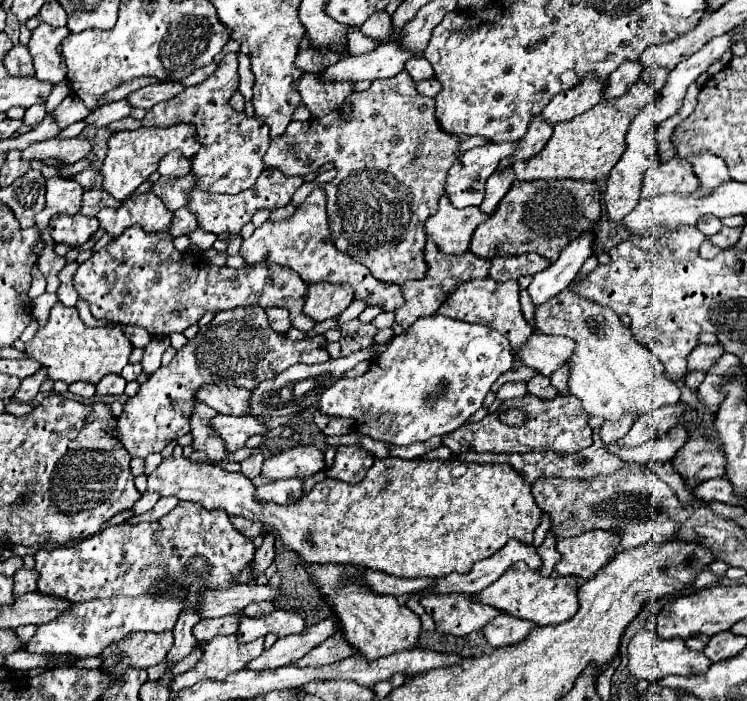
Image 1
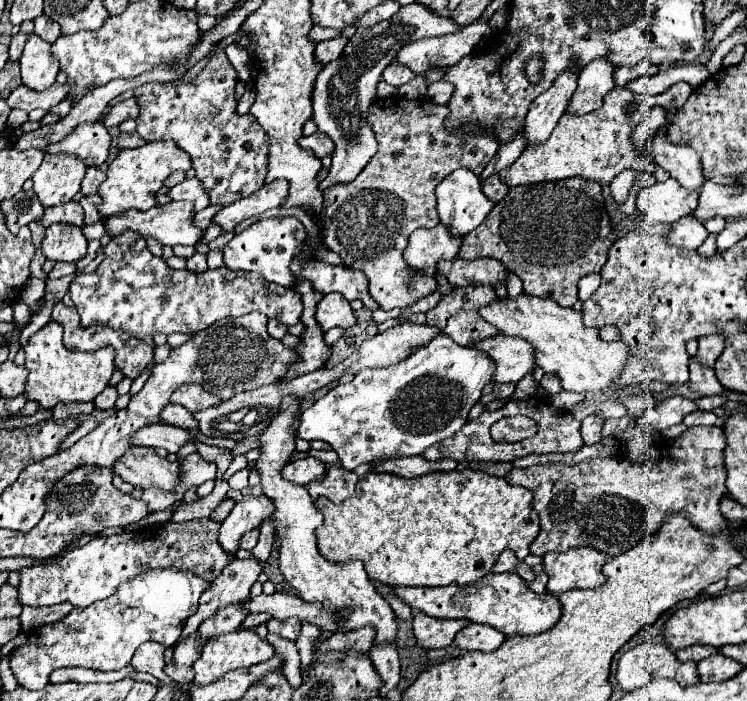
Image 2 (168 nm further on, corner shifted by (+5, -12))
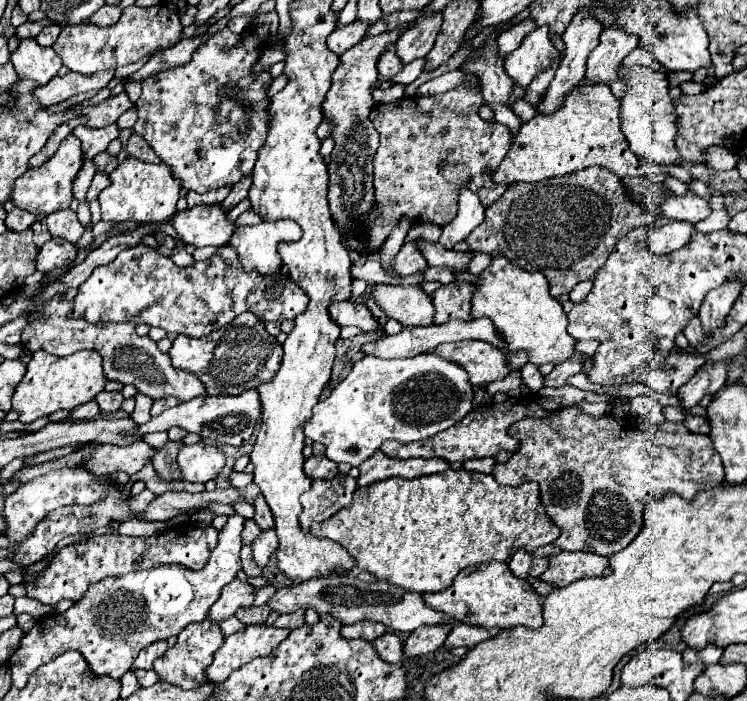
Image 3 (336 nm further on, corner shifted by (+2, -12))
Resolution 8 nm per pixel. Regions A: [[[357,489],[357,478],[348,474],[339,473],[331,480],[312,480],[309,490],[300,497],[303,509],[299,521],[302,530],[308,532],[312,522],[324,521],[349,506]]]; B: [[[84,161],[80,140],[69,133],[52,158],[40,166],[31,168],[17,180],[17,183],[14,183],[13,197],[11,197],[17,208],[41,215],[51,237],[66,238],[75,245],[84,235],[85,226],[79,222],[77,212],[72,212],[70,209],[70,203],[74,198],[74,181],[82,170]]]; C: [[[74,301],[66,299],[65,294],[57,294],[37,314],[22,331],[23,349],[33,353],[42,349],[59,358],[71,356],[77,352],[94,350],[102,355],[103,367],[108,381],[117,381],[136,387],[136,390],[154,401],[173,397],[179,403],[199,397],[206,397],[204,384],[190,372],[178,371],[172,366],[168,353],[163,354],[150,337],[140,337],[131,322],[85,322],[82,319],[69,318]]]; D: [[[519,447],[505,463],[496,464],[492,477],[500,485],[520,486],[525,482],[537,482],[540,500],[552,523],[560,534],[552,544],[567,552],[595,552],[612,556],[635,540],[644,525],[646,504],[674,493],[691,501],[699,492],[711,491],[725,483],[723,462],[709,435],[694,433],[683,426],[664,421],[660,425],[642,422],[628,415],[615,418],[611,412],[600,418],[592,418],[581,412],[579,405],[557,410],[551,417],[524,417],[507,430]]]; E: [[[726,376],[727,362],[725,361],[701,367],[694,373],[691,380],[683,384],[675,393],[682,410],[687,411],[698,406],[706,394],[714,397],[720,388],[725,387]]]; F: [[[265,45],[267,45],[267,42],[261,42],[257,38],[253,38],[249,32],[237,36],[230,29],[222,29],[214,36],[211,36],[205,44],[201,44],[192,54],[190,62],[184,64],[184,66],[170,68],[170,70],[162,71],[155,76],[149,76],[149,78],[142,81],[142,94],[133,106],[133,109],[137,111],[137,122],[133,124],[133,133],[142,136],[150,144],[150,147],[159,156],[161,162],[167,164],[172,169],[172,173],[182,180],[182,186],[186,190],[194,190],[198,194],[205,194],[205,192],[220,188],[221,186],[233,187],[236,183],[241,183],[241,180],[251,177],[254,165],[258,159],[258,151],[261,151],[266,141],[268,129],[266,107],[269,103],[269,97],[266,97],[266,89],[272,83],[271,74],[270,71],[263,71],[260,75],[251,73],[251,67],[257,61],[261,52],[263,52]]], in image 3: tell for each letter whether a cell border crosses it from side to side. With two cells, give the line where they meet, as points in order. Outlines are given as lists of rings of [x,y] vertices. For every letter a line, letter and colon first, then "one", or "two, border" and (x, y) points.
A: one
B: two, border (69, 207), (56, 209), (42, 217)
C: one
D: one
E: one
F: one

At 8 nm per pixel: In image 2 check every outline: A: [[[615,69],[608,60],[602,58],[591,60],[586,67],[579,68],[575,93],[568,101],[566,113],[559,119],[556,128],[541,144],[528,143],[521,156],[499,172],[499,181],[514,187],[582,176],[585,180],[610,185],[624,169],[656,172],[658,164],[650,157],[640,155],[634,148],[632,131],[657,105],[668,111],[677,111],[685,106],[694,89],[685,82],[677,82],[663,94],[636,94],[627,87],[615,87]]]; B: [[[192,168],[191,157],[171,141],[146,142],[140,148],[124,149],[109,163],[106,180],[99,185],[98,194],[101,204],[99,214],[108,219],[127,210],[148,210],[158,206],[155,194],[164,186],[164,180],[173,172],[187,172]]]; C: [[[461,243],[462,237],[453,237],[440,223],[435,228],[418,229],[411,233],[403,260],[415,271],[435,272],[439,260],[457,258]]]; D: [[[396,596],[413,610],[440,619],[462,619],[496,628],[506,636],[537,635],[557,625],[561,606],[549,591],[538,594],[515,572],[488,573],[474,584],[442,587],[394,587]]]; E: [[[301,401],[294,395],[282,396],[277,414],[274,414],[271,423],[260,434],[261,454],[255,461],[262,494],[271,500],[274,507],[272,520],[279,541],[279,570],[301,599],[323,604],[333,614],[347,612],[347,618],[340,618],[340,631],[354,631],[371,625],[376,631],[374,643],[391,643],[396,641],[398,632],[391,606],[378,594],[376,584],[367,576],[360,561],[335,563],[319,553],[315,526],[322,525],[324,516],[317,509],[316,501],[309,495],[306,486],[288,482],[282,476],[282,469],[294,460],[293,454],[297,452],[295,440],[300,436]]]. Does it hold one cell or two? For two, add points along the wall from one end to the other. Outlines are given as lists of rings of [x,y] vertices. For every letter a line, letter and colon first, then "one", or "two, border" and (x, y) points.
A: two, border (614, 87), (602, 98), (602, 102), (593, 111), (589, 111), (586, 114), (566, 112)
B: one
C: one
D: one
E: one

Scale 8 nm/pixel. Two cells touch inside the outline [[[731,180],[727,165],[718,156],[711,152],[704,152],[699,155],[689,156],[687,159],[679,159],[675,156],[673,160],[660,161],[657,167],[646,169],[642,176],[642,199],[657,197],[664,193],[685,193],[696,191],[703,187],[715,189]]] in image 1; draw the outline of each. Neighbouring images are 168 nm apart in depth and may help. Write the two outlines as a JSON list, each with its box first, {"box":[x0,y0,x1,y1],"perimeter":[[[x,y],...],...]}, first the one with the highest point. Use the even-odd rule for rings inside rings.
[{"box":[687,152,731,189],"perimeter":[[[711,152],[689,156],[687,161],[692,164],[693,172],[700,179],[700,187],[715,189],[731,180],[727,165],[718,156]]]},{"box":[642,159,700,199],"perimeter":[[[687,159],[660,161],[657,167],[646,169],[642,176],[642,199],[657,197],[664,193],[696,191],[700,179],[693,172]]]}]

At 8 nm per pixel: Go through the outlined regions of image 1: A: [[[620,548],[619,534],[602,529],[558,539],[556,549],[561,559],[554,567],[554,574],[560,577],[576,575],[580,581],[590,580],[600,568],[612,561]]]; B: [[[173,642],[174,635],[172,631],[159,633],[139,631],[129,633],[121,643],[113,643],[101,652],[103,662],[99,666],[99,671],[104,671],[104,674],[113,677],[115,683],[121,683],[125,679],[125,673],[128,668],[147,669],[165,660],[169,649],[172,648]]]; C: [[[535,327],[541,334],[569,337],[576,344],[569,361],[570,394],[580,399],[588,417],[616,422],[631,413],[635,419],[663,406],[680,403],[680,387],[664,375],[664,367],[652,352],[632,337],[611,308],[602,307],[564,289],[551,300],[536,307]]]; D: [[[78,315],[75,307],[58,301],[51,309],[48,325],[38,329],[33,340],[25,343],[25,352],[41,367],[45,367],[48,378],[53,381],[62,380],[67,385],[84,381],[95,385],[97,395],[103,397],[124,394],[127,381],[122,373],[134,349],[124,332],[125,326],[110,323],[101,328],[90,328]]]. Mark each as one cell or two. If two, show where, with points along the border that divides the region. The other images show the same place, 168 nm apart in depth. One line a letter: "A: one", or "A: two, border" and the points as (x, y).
A: one
B: one
C: one
D: two, border (121, 374), (112, 372), (106, 374), (94, 384)

